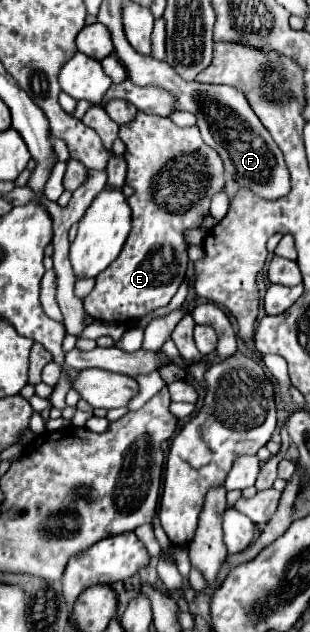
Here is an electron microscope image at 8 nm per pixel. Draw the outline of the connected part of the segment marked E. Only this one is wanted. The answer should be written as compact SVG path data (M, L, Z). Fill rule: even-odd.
M138 113L132 123L120 127L120 139L126 143L124 159L128 163L126 185L134 189L134 195L128 199L132 209L132 231L122 247L122 253L106 271L96 277L96 285L90 295L84 299L86 313L92 319L106 323L126 323L136 321L150 313L152 309L164 307L170 303L180 283L184 281L184 273L188 267L186 241L182 231L188 227L198 227L202 215L208 213L210 197L224 187L224 167L220 155L208 147L198 127L178 127L166 117L152 117L146 113Z

